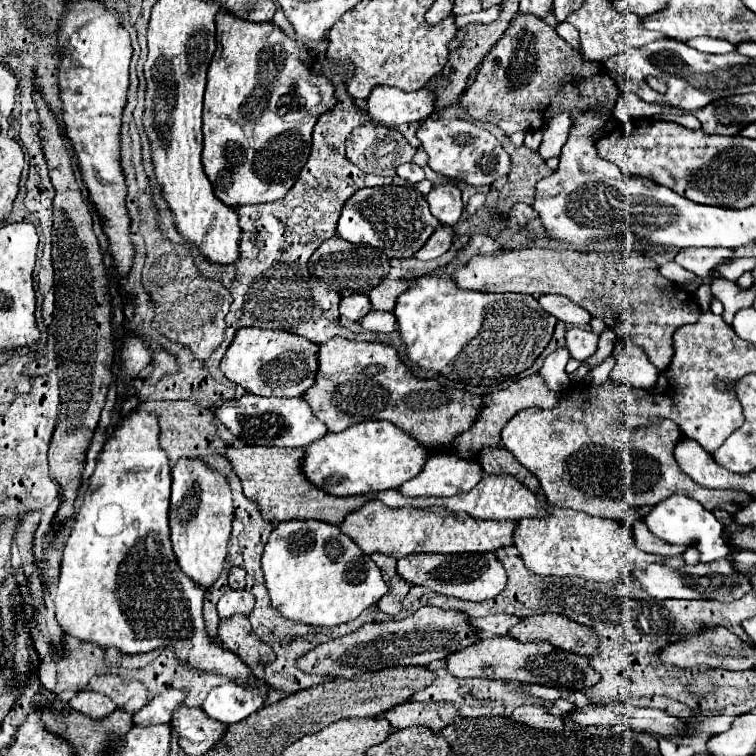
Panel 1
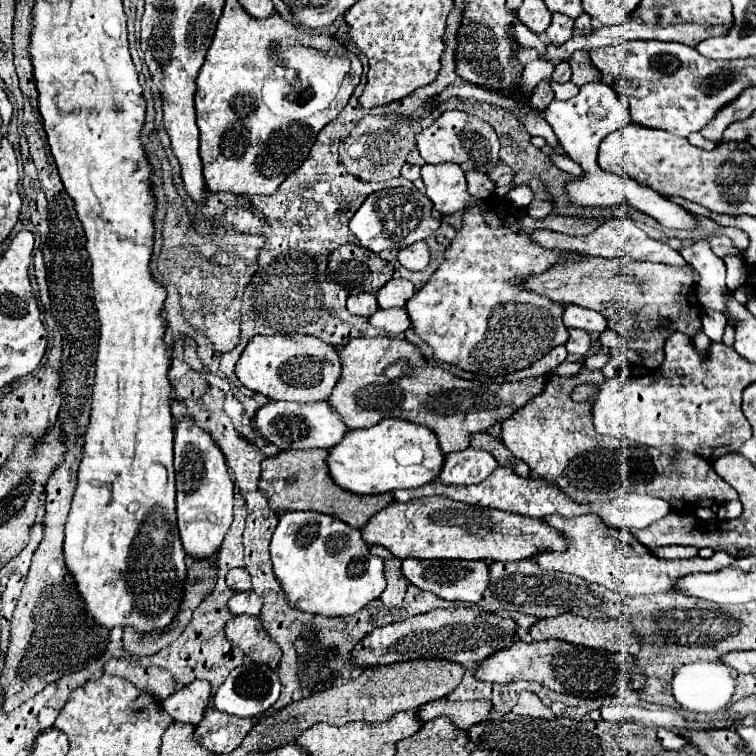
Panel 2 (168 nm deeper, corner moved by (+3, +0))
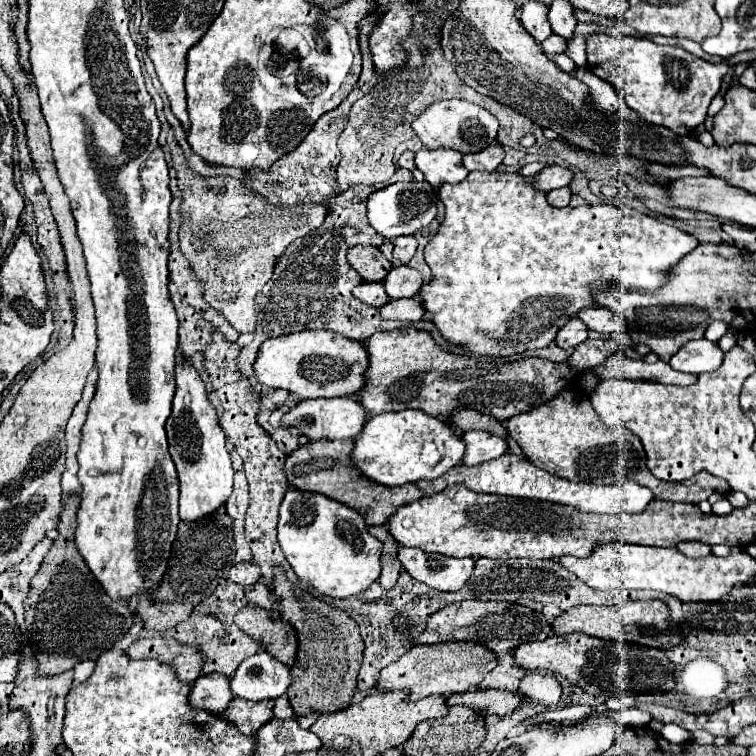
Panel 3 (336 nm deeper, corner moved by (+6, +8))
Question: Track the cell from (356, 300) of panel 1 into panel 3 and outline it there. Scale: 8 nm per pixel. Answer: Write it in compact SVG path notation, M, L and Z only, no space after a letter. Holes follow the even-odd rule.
M361 283L359 287L353 289L353 295L373 307L383 307L389 301L389 295L385 293L383 283Z

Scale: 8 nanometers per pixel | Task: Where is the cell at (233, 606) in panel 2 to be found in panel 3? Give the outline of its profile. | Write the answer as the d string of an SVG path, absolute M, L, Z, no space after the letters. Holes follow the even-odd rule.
M261 581L247 589L247 599L249 599L249 603L259 605L263 609L273 609L277 605L277 597L275 597L273 589L269 589L267 585L263 585Z

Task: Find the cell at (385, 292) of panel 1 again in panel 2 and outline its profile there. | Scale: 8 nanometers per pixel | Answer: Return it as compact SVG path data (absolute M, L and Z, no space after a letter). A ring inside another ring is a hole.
M392 279L388 281L388 285L384 285L384 289L378 291L376 299L378 299L378 307L380 309L390 309L394 305L404 307L404 303L412 297L414 293L414 285L408 279Z

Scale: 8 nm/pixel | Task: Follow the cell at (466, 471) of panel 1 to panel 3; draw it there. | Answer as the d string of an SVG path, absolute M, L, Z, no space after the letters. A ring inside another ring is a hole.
M473 429L463 435L467 443L467 451L463 457L463 465L479 465L489 459L497 459L503 453L507 453L507 441L503 437L497 437L493 433Z

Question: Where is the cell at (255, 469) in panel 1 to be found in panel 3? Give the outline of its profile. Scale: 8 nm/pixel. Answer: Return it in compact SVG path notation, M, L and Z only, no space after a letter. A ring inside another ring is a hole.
M321 439L321 441L311 441L305 447L299 447L293 455L287 457L285 463L289 485L313 493L323 493L331 499L337 499L357 509L367 521L367 525L385 525L401 505L413 503L423 497L413 483L407 483L403 487L385 487L385 485L377 485L375 481L369 481L367 477L361 477L361 473L357 473L357 467L349 457L349 451L353 451L353 439L345 439L345 441Z

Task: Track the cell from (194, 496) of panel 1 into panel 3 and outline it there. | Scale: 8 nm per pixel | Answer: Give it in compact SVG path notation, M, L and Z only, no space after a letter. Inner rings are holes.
M189 359L181 361L175 367L175 381L177 389L173 397L173 411L165 429L169 439L169 453L179 473L179 517L183 521L197 521L219 509L229 499L233 491L233 469L217 409L211 405L205 383L201 381L201 375L193 369Z

